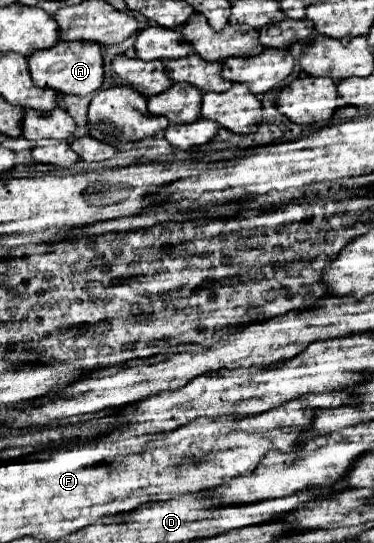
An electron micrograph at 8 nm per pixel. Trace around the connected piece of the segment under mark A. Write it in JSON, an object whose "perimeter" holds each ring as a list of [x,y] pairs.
{"perimeter":[[[62,41],[50,49],[36,51],[28,57],[32,81],[38,87],[50,87],[58,93],[72,93],[72,95],[90,95],[98,91],[104,83],[104,57],[102,47],[94,41]]]}

